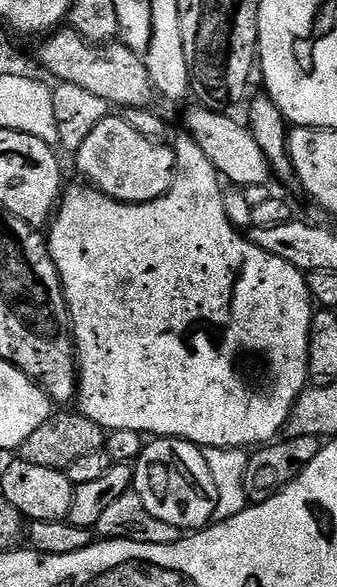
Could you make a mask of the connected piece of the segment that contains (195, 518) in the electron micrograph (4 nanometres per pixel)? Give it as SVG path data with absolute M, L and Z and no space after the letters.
M152 438L135 460L133 470L133 489L141 501L145 501L145 509L149 509L153 517L185 533L194 533L215 519L217 485L213 485L202 450L194 443L186 443L183 439Z

